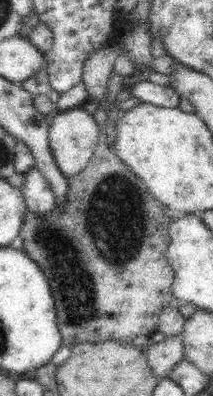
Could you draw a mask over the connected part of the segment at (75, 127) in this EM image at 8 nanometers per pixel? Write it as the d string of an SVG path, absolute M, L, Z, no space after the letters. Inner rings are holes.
M81 106L71 108L63 112L54 112L50 116L48 130L49 149L53 153L53 159L57 168L68 180L79 174L89 164L97 144L99 144L99 128L93 115L88 114Z

